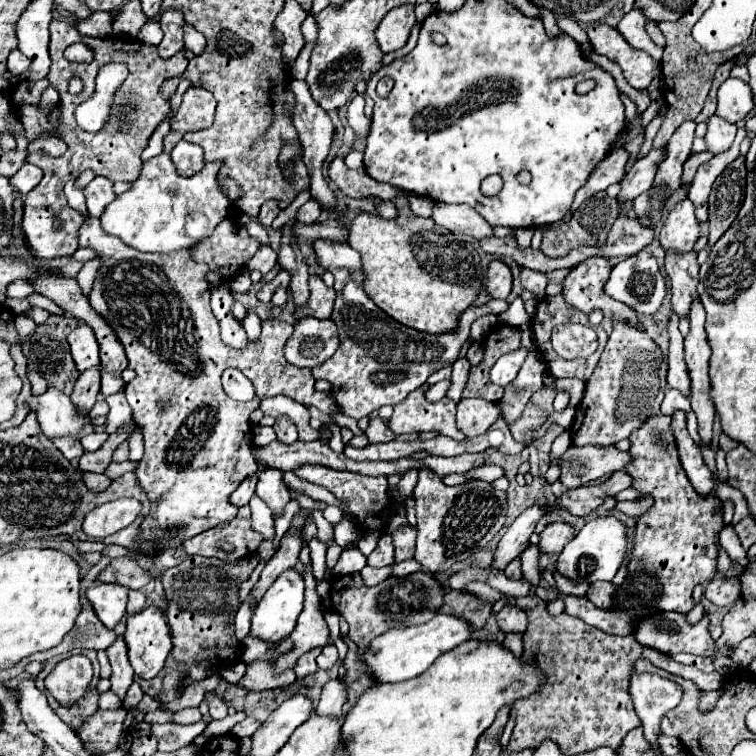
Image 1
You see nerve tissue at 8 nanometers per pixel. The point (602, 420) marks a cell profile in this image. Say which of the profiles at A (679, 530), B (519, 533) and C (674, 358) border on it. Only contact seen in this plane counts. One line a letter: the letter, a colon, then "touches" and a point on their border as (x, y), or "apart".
A: touches (650, 417)
B: apart
C: touches (666, 372)

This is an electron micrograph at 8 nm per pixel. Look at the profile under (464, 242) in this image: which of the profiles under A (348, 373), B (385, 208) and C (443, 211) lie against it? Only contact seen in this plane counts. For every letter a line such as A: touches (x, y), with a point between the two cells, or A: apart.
A: touches (386, 312)
B: touches (388, 218)
C: touches (452, 230)

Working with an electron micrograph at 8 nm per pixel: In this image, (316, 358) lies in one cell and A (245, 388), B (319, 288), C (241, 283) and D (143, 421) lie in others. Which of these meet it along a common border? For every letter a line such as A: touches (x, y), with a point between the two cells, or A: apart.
A: apart
B: touches (313, 316)
C: apart
D: touches (284, 352)

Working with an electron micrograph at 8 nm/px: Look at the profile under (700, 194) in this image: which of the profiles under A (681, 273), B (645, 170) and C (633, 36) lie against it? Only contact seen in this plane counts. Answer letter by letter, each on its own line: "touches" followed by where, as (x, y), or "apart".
A: apart
B: apart
C: apart

